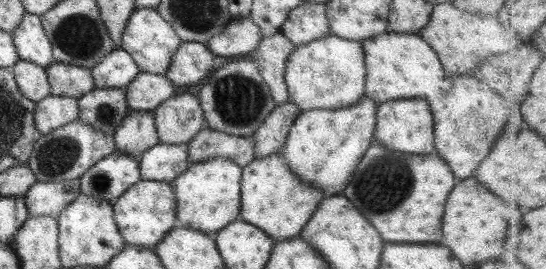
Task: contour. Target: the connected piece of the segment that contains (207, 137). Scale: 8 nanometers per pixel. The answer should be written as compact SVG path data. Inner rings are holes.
M207 127L200 129L187 142L189 164L224 158L243 168L254 159L253 154L251 137L227 135Z

